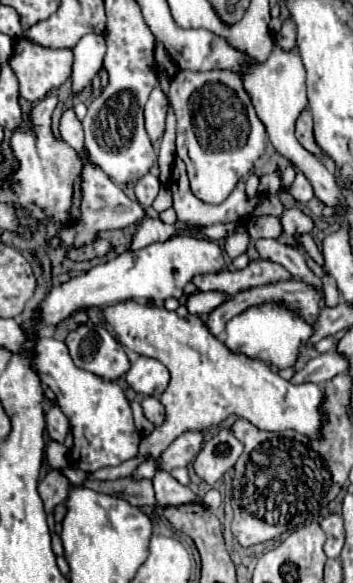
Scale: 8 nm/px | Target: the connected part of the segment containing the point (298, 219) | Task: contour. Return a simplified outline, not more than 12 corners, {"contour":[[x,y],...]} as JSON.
{"contour":[[285,209],[277,241],[299,247],[297,237],[311,233],[315,221],[301,209]]}

